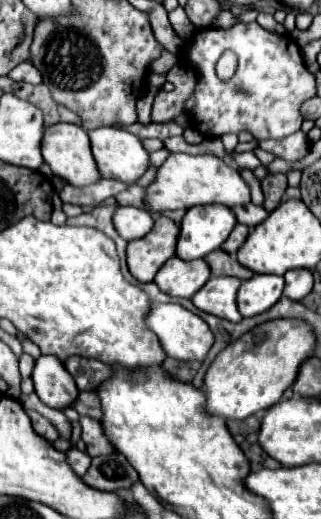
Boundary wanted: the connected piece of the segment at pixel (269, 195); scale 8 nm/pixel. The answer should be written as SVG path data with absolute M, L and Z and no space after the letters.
M276 173L276 175L266 175L262 181L262 191L264 191L264 209L268 211L274 211L278 207L278 203L282 201L282 195L288 187L288 181L286 181L286 175L284 173Z

